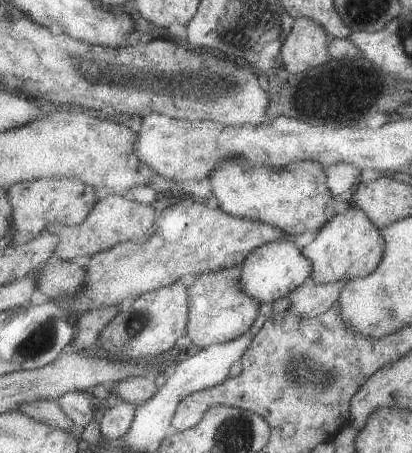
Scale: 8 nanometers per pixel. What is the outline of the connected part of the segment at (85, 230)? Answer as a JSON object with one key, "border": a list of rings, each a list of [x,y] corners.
{"border":[[[107,192],[103,200],[98,200],[89,218],[79,226],[63,226],[63,224],[49,225],[47,230],[51,234],[58,234],[61,238],[56,257],[65,261],[80,260],[85,262],[93,255],[109,250],[122,242],[144,243],[151,238],[155,228],[157,210],[152,205],[141,204],[130,196]]]}

